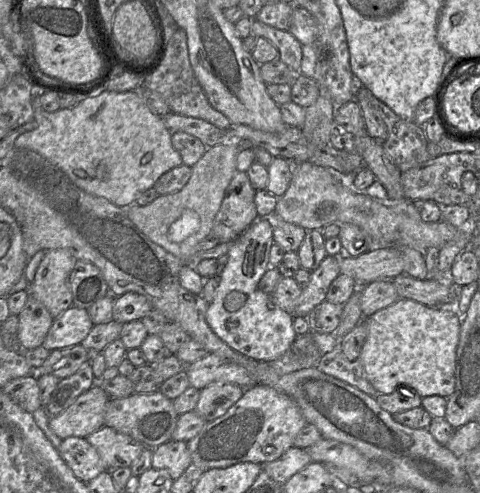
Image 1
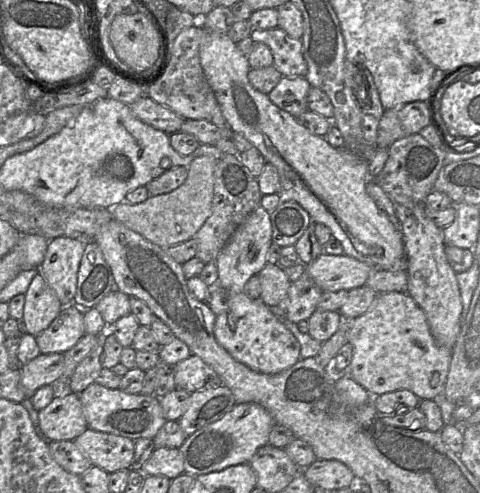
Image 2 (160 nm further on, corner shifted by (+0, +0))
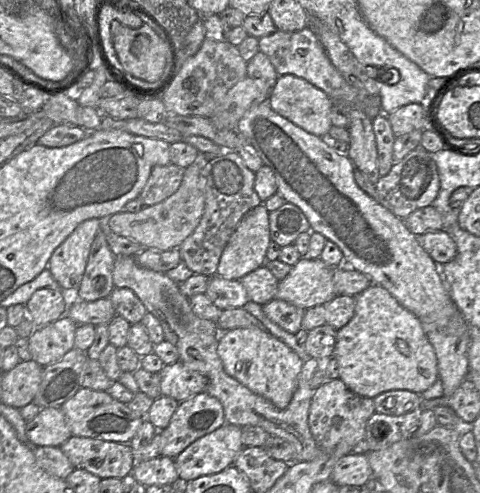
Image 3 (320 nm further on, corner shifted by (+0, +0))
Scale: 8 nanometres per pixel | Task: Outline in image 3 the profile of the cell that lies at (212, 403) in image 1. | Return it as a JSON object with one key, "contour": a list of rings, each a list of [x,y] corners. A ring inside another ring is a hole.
{"contour":[[[206,392],[196,394],[179,403],[166,428],[160,431],[162,436],[161,456],[175,459],[191,443],[209,434],[226,423],[223,406],[220,401]]]}

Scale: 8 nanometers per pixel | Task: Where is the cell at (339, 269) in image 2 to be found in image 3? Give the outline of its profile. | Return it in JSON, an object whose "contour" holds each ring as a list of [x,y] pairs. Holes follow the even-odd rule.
{"contour":[[[301,258],[292,266],[289,274],[279,281],[275,299],[304,310],[328,303],[336,297],[334,268],[320,258]]]}

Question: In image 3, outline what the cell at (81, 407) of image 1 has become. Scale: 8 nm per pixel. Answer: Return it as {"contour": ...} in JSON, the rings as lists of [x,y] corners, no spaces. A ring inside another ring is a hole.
{"contour":[[[58,407],[42,408],[26,423],[26,435],[34,446],[60,447],[72,433]]]}

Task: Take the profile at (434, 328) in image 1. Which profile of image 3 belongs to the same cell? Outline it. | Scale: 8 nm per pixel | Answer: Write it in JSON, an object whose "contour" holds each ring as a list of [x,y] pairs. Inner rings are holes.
{"contour":[[[371,284],[355,297],[352,319],[337,332],[333,358],[339,367],[339,379],[355,394],[375,398],[391,390],[408,390],[421,395],[439,379],[437,357],[421,321],[404,308],[384,287]]]}

